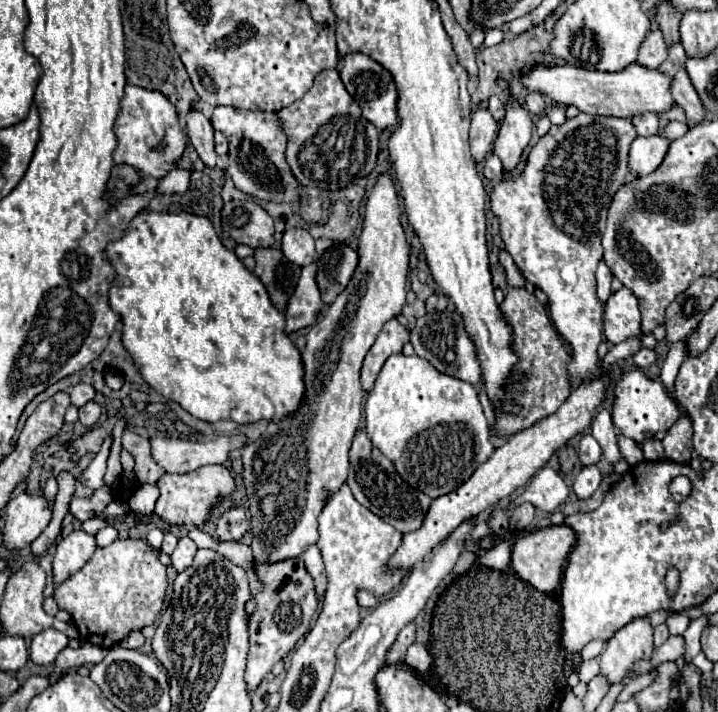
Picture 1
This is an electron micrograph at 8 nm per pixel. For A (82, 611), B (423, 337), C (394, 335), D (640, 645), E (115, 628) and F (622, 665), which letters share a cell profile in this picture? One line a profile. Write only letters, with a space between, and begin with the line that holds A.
A E
B
C
D F

